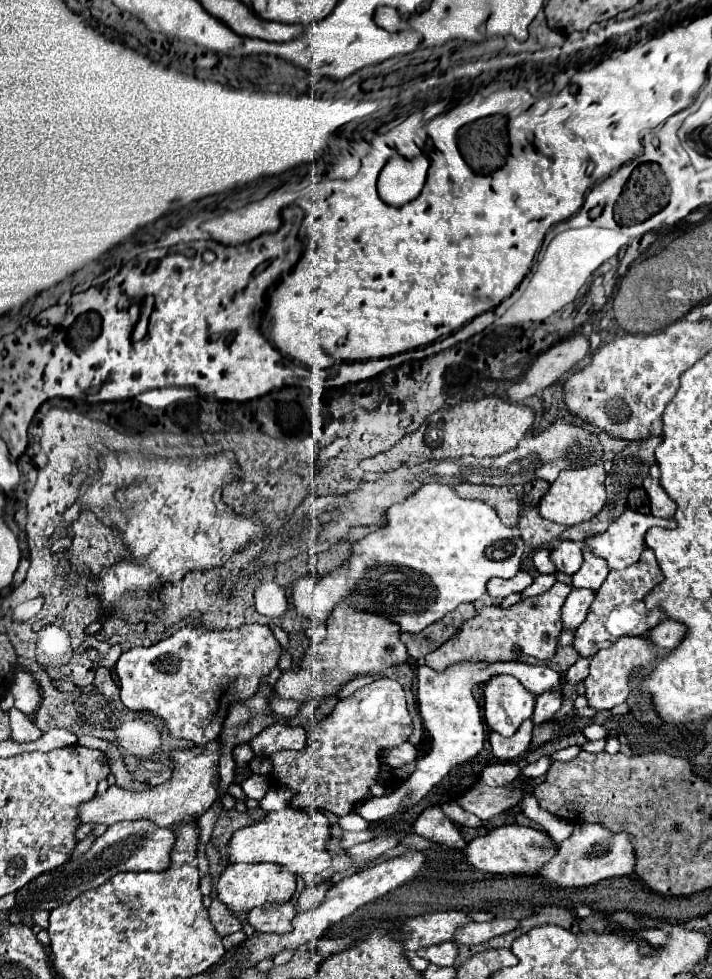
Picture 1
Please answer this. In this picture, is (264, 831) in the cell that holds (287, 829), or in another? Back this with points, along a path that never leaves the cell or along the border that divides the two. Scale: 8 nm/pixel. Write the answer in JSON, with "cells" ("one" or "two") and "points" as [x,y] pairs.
{"cells":"one","points":[[275,830]]}

